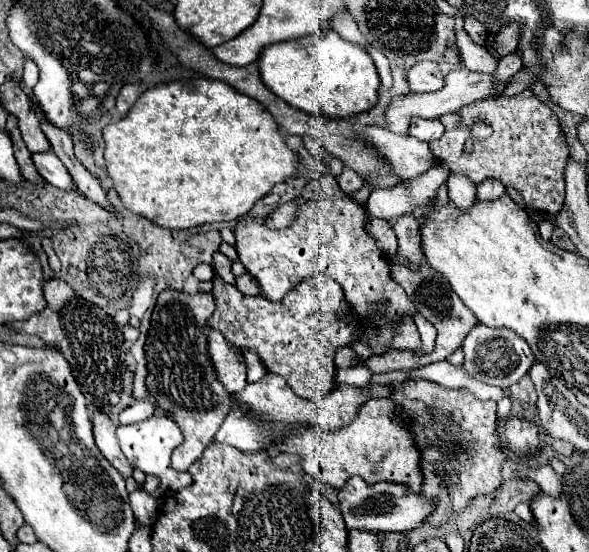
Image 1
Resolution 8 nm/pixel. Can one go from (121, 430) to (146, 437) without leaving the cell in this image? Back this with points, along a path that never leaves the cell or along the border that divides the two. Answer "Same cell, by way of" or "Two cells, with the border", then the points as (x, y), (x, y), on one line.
Same cell, by way of (141, 443)

